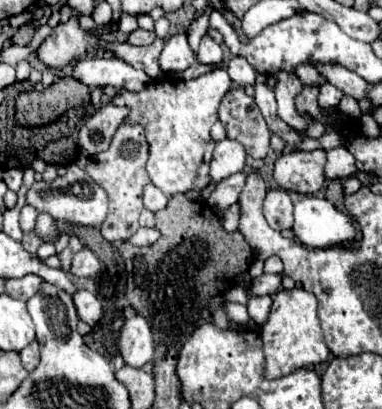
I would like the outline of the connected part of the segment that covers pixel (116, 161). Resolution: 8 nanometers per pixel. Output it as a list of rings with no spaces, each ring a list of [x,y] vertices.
[[[123,123],[109,149],[97,153],[95,157],[89,157],[89,163],[85,167],[87,175],[99,183],[107,195],[109,195],[109,213],[105,223],[101,225],[101,235],[111,241],[111,243],[121,243],[127,241],[137,229],[139,229],[139,213],[143,211],[143,189],[149,183],[147,175],[147,157],[149,157],[149,145],[145,141],[145,129],[141,125],[131,125]]]

